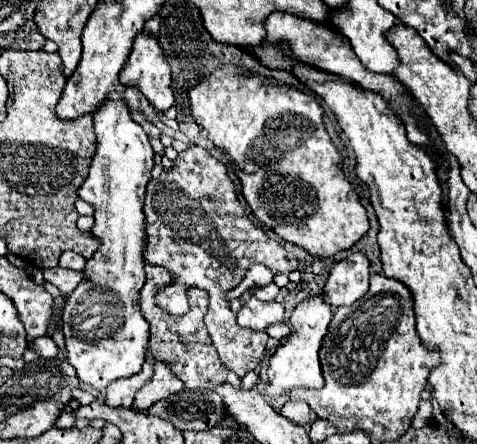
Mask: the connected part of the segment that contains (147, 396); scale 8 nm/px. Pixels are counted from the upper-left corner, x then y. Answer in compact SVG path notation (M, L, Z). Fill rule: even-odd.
M153 361L153 377L137 391L133 405L137 409L145 409L145 407L153 405L155 401L169 397L171 393L175 393L179 389L181 389L181 381L171 377L169 365L163 361Z

